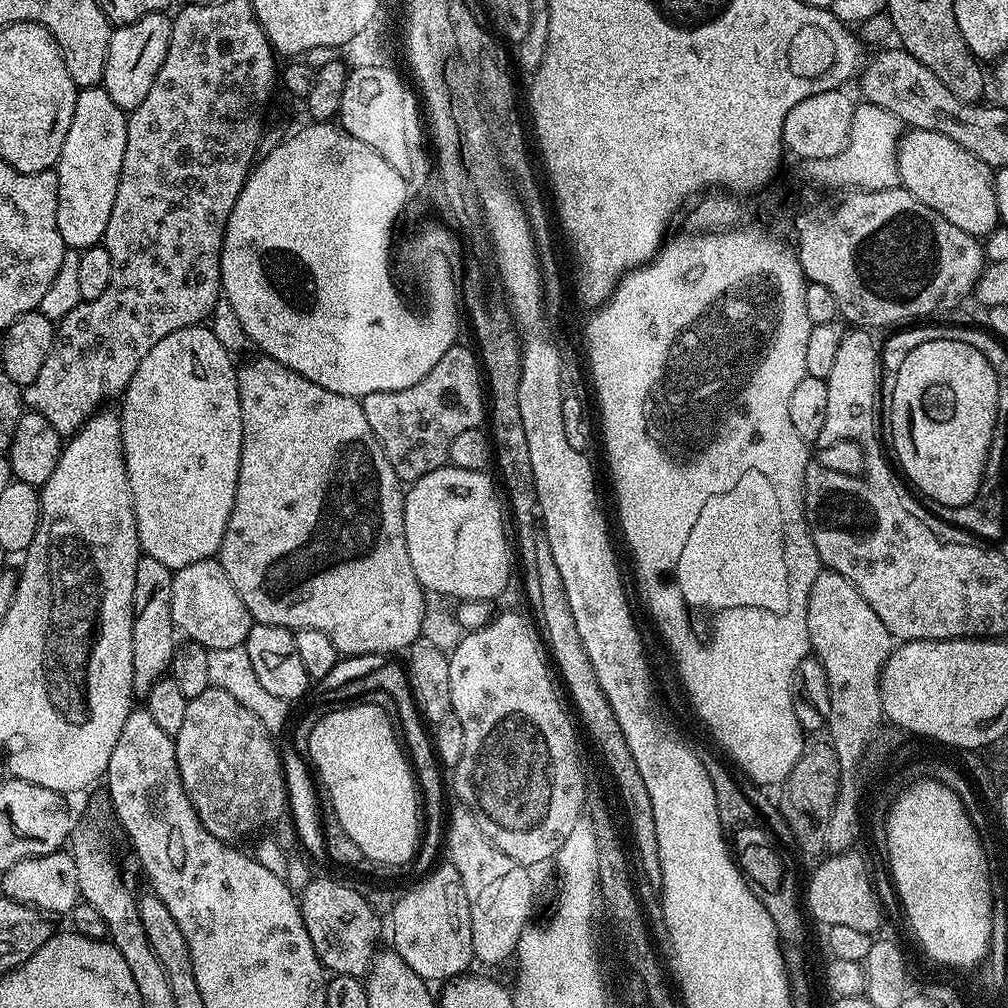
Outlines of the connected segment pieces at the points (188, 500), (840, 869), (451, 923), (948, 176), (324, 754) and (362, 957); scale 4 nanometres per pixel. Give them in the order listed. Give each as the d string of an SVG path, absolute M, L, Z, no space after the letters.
M208 326L195 328L183 328L174 330L174 334L166 334L162 342L158 342L142 358L138 370L130 378L127 388L122 393L124 405L118 408L120 429L122 430L122 446L124 447L124 461L126 462L126 474L130 482L130 494L132 505L136 515L136 529L140 539L140 547L143 555L150 558L158 558L167 568L173 570L182 566L190 566L199 560L211 560L219 553L220 543L224 541L226 526L230 522L230 514L234 510L234 498L236 497L236 483L238 482L238 470L242 458L242 406L238 394L238 382L236 381L237 365L232 364L224 344L208 329Z
M856 850L837 852L819 861L821 864L808 880L808 908L813 918L821 920L824 926L851 926L872 934L880 924L880 900L868 873L868 864L858 853Z
M444 862L421 880L424 881L417 888L401 895L391 912L391 947L404 959L406 966L410 966L410 970L414 970L414 974L423 980L448 982L463 977L469 971L468 963L473 963L474 957L470 906L466 902L464 888L460 885L458 870Z
M925 128L905 131L898 141L896 170L905 190L954 222L958 230L984 238L1000 224L993 169L950 137Z
M368 702L340 706L335 709L337 712L326 713L317 722L316 732L308 736L306 756L319 783L324 783L328 791L325 792L326 798L338 814L342 830L358 842L358 850L362 850L364 857L380 864L411 865L422 839L422 800L418 795L418 780L394 727L393 717L389 713L388 717L376 704L364 703Z
M312 880L304 888L304 897L299 897L300 912L304 916L304 925L310 934L310 942L318 954L321 964L329 973L337 976L367 977L368 969L372 967L372 961L378 955L376 943L380 940L381 917L375 909L368 904L363 891L355 892L336 880Z

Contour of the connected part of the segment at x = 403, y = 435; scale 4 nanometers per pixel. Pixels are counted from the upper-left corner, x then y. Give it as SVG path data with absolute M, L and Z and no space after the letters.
M460 342L453 343L452 348L438 358L438 366L434 366L422 382L397 392L375 392L363 397L362 403L366 422L370 422L370 430L374 430L376 441L382 446L396 477L402 482L417 480L448 464L450 442L454 442L462 430L474 430L485 423L486 392L482 387L481 361L472 348L463 348Z

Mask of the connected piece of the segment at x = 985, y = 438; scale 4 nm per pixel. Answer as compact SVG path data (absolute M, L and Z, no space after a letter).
M941 338L922 342L918 350L910 350L910 354L906 354L906 362L902 362L902 370L898 370L890 411L892 444L905 474L944 508L960 510L963 504L971 505L980 495L998 414L998 378L994 374L994 366L990 366L974 346L961 340Z

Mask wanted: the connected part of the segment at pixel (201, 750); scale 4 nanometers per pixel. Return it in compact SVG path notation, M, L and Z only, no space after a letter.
M209 687L188 702L186 719L182 721L182 730L175 736L176 761L178 774L182 778L182 786L202 822L202 826L214 838L225 842L238 842L255 832L272 824L280 815L285 815L286 795L284 785L284 769L281 768L281 753L276 750L273 733L257 716L234 694L226 694L226 690Z

